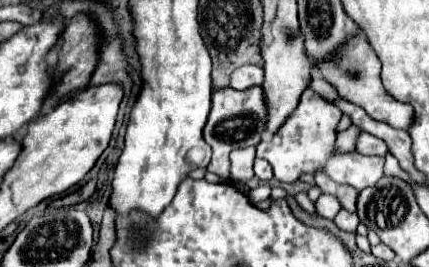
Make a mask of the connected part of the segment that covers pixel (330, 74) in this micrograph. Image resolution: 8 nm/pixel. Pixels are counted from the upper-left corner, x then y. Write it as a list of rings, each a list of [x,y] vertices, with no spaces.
[[[360,36],[350,38],[338,56],[334,56],[332,60],[320,62],[318,68],[320,68],[322,76],[338,90],[338,94],[344,100],[348,100],[348,102],[364,108],[368,112],[368,116],[372,116],[374,120],[384,120],[390,126],[402,128],[402,130],[408,130],[410,128],[410,122],[412,122],[412,106],[394,100],[386,92],[380,76],[381,62],[378,56],[376,56],[376,52],[370,48],[370,44],[368,44],[366,38],[360,38]]]

